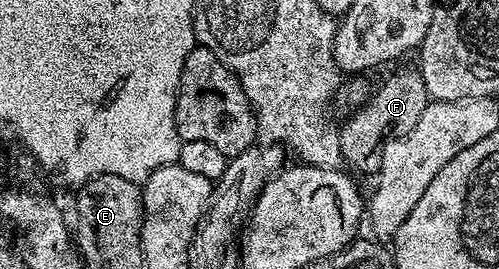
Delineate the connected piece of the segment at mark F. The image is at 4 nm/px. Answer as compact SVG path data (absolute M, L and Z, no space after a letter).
M401 69L398 73L393 73L378 89L374 88L370 92L368 101L356 110L357 113L345 126L340 126L339 136L341 139L341 160L350 170L362 169L369 175L376 174L378 167L383 163L383 147L391 139L400 137L401 134L411 131L415 123L419 123L419 115L423 115L425 106L429 104L431 98L425 89L425 84L421 78L420 72L413 71L408 73L407 70Z

